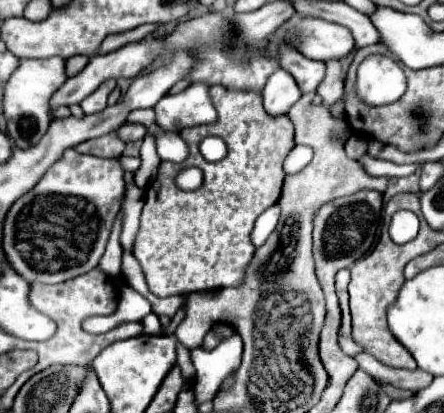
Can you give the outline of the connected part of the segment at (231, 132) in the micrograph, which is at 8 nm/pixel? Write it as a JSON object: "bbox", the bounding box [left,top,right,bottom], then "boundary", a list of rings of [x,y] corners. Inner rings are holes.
{"bbox":[134,85,294,297],"boundary":[[[212,85],[210,95],[218,111],[218,121],[182,129],[180,135],[184,133],[184,141],[190,147],[190,159],[180,165],[160,163],[156,179],[145,191],[134,257],[144,271],[148,289],[156,297],[240,287],[244,283],[246,267],[256,253],[254,243],[248,239],[250,231],[256,217],[278,202],[286,175],[283,163],[294,147],[290,117],[268,115],[262,107],[262,93],[228,91],[226,87]],[[208,135],[218,135],[226,141],[226,159],[218,163],[202,159],[199,145]],[[186,167],[202,170],[203,183],[196,191],[182,191],[174,183],[176,175]]]}

